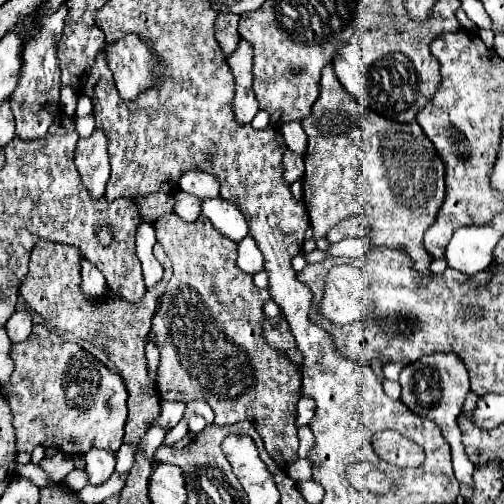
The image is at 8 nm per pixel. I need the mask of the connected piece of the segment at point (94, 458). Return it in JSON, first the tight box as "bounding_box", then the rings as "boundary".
{"bounding_box":[85,450,115,484],"boundary":[[[89,450],[85,454],[91,484],[101,484],[115,472],[115,456],[111,450]]]}

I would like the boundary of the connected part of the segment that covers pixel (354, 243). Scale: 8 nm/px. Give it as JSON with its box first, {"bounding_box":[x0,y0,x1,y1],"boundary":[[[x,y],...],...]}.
{"bounding_box":[321,236,371,258],"boundary":[[[363,236],[363,238],[345,238],[343,242],[339,244],[331,244],[329,250],[321,252],[323,256],[321,258],[327,258],[327,256],[343,256],[343,258],[363,258],[367,252],[371,250],[371,240],[369,236]]]}

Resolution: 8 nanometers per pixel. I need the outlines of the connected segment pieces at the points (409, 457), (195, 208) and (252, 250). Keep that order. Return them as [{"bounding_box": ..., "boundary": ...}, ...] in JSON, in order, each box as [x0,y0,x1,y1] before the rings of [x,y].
[{"bounding_box":[373,432,423,466],"boundary":[[[381,432],[373,438],[375,452],[383,456],[383,460],[399,466],[419,466],[423,456],[417,456],[417,446],[409,444],[409,438],[397,432]]]},{"bounding_box":[175,192,201,222],"boundary":[[[175,192],[175,214],[181,216],[183,220],[187,222],[195,222],[201,214],[199,210],[199,200],[195,196],[189,196],[189,194],[177,194]]]},{"bounding_box":[237,236,263,274],"boundary":[[[245,236],[239,242],[237,266],[247,274],[257,274],[263,268],[263,254],[261,254],[261,250],[257,248],[257,244],[251,236]]]}]

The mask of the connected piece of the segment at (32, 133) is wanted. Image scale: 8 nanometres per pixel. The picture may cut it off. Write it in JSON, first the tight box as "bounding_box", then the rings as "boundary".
{"bounding_box":[11,4,67,140],"boundary":[[[63,4],[53,14],[43,14],[43,18],[35,18],[35,34],[23,48],[23,68],[21,80],[15,92],[11,94],[11,106],[17,120],[17,136],[23,140],[43,138],[51,120],[55,118],[55,110],[59,106],[59,90],[61,90],[61,72],[57,60],[57,42],[61,38],[61,30],[67,18],[67,4]]]}

